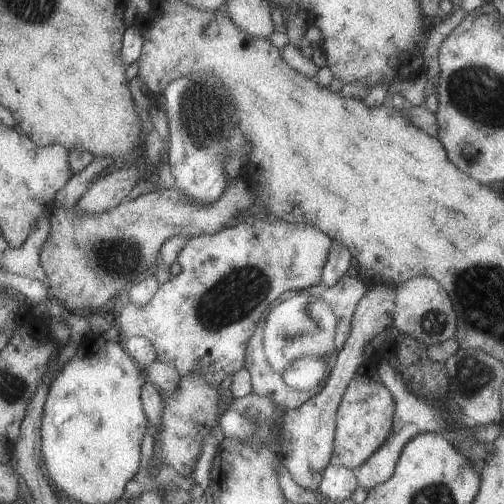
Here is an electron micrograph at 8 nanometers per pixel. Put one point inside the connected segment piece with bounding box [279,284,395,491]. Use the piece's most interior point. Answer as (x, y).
(307, 432)

